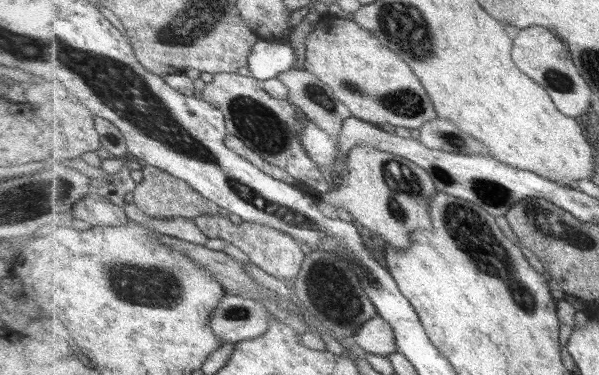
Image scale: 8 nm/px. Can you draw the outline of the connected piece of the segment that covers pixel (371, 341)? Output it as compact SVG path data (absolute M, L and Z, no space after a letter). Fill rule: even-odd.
M380 316L373 317L361 331L352 337L350 342L359 345L366 355L391 356L398 352L398 345L395 341L395 334L389 322Z

